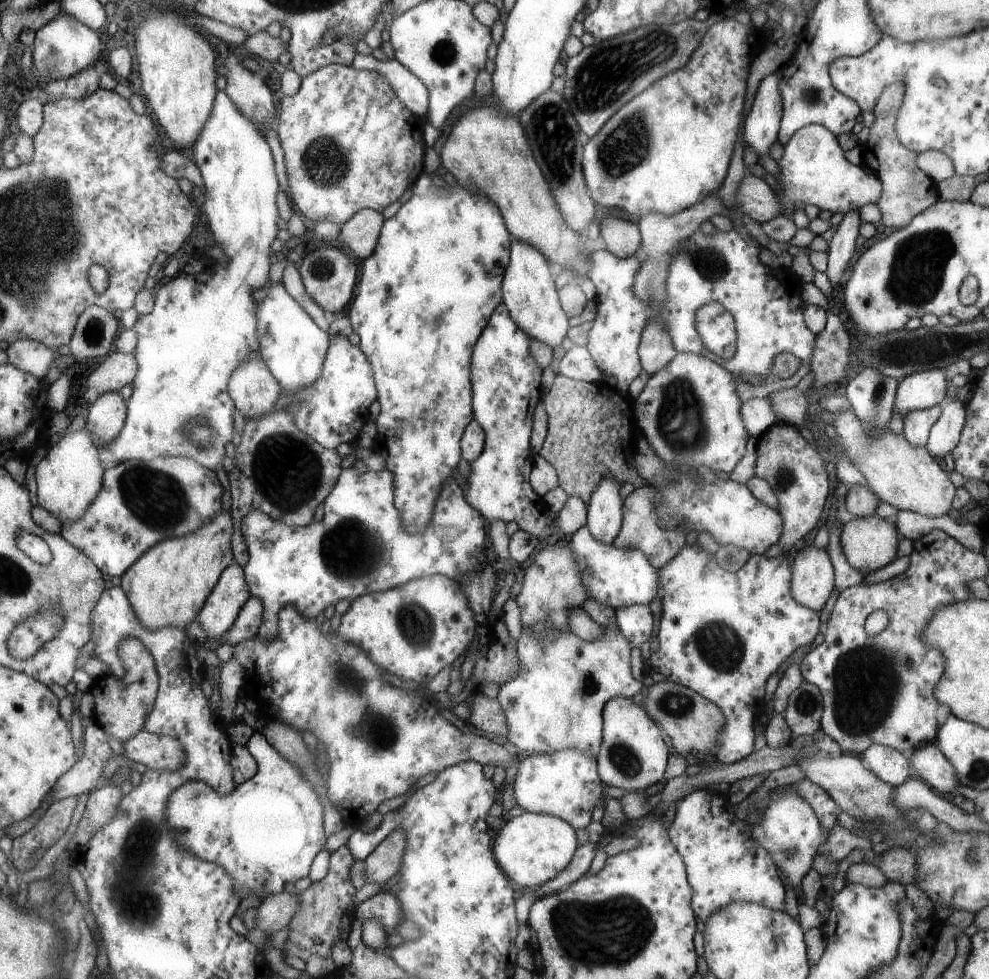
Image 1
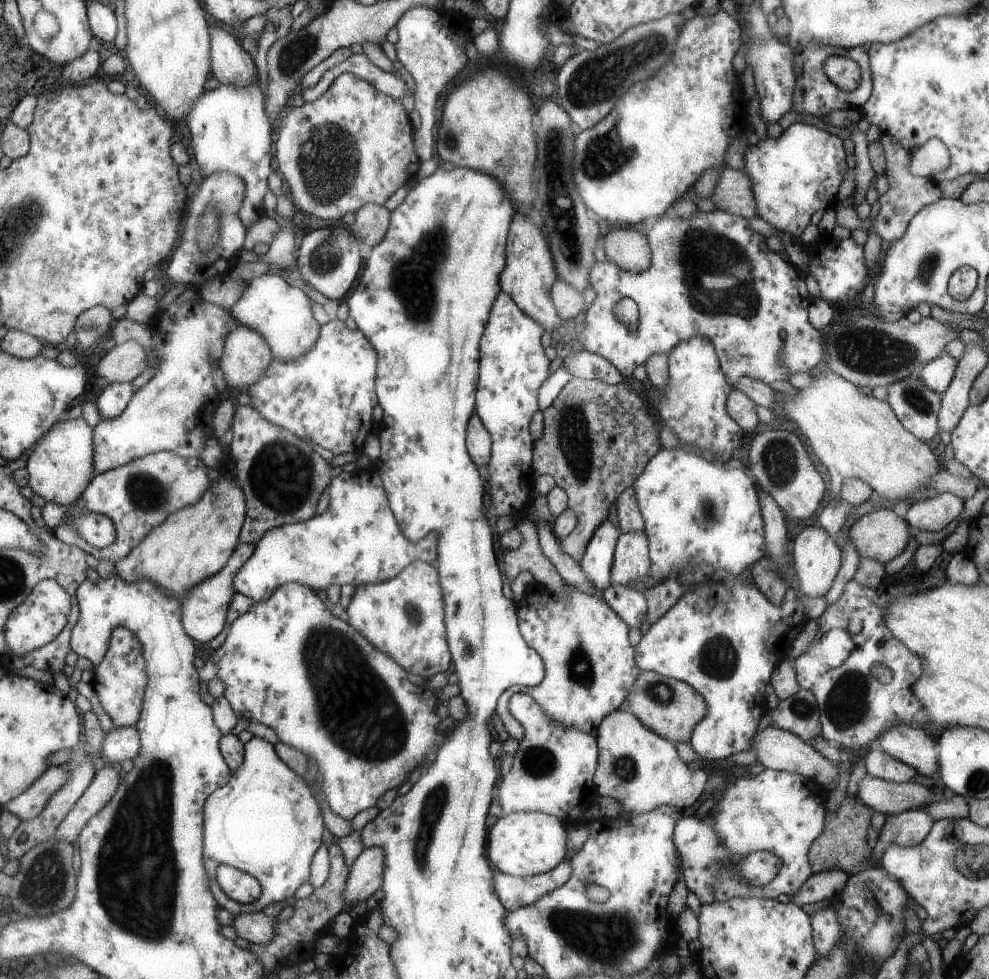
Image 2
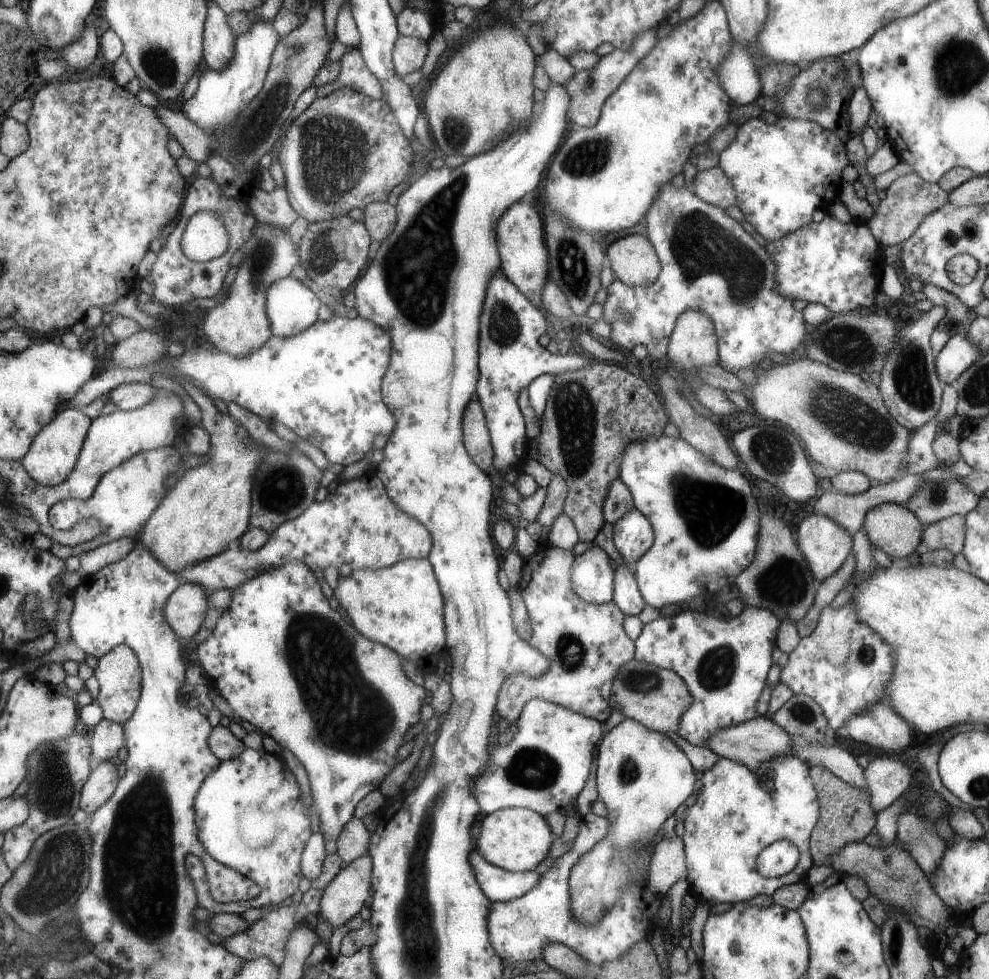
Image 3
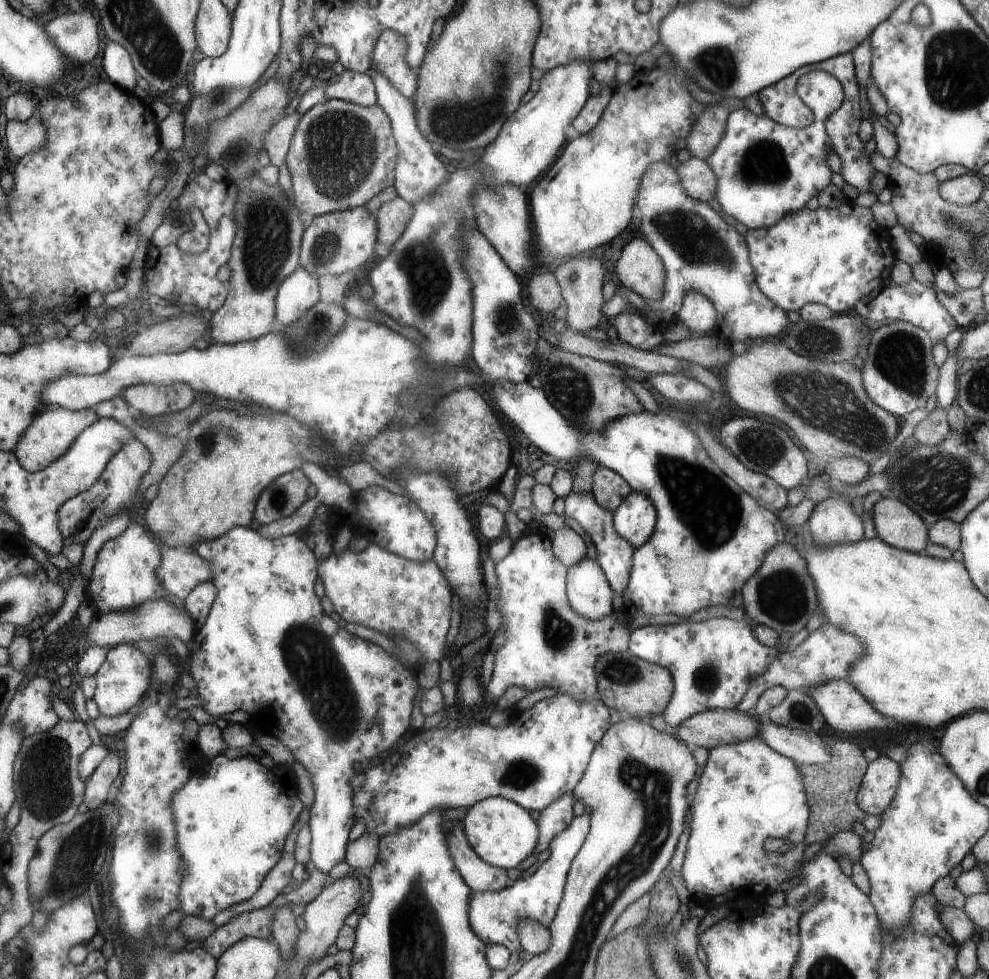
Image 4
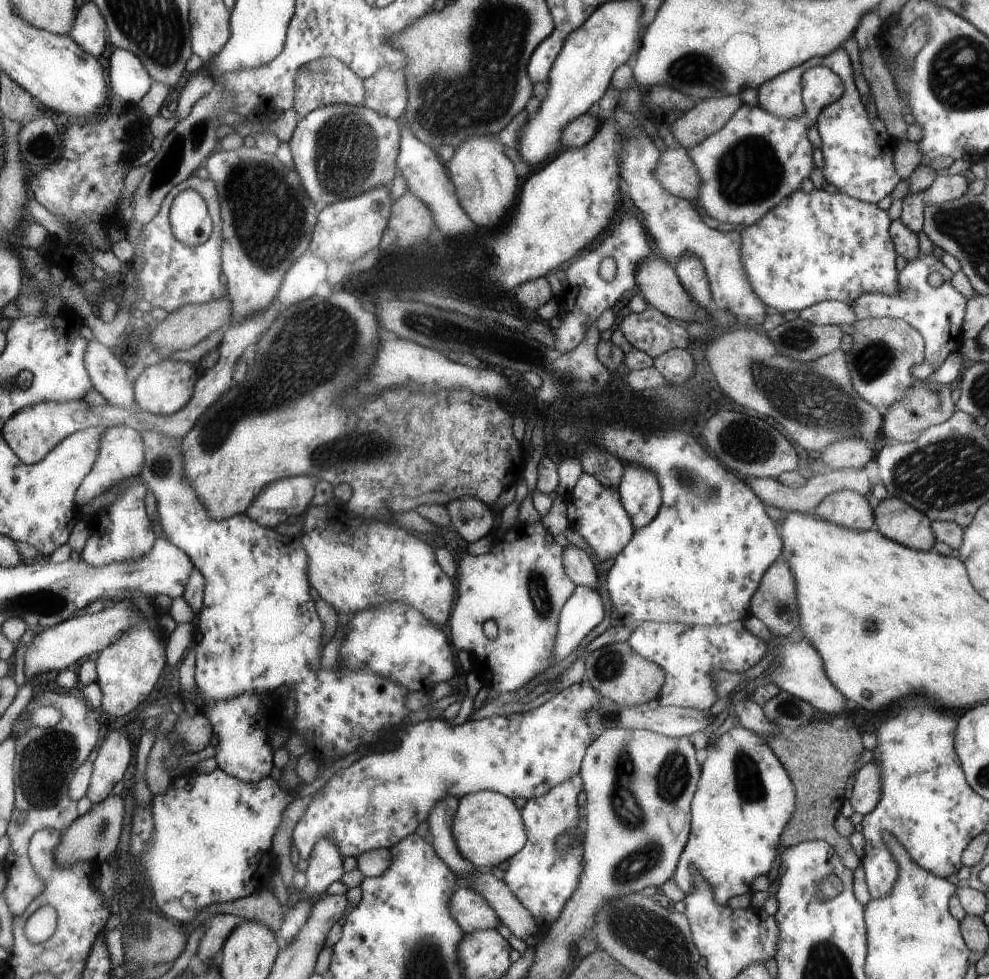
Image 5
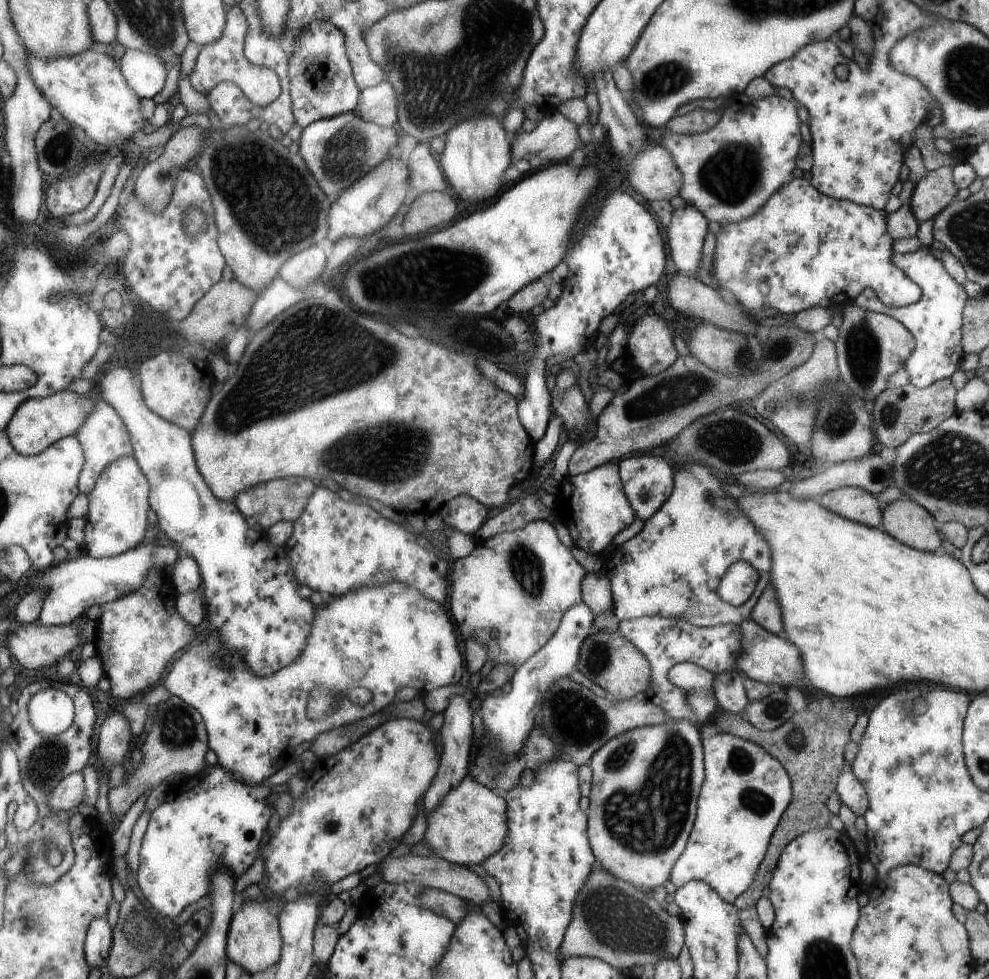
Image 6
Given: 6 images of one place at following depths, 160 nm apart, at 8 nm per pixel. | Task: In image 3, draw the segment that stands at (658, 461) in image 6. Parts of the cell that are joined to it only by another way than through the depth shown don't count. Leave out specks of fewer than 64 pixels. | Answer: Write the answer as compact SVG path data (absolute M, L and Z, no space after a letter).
M635 508L614 522L612 541L625 563L635 564L652 546L650 522Z

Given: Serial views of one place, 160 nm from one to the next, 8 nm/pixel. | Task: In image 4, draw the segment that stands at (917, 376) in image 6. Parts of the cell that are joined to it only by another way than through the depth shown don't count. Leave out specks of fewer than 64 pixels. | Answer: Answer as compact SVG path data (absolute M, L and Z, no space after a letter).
M910 280L908 284L896 285L893 282L887 283L873 289L865 297L856 302L852 312L869 322L883 322L883 320L894 320L911 323L922 328L932 340L934 345L937 340L944 340L948 332L951 332L957 325L947 313L947 310L937 302L935 298L936 288L925 286L924 283Z

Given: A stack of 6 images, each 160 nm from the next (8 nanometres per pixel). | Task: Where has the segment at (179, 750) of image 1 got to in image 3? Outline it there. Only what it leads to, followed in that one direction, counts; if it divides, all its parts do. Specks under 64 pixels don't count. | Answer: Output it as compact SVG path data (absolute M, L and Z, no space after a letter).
M104 718L94 729L91 746L94 766L103 761L113 760L119 754L119 750L126 746L124 725Z

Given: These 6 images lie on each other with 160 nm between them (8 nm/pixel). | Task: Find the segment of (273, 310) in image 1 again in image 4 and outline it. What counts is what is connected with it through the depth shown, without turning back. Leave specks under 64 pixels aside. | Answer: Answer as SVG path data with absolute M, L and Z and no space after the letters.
M300 267L280 286L276 298L276 318L285 326L291 326L319 300L319 280L307 269Z

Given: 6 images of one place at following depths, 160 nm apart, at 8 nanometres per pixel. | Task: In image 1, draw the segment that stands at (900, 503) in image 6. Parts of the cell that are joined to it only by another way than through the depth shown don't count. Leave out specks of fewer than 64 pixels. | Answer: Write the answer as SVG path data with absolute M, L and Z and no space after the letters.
M877 515L853 517L842 526L839 534L839 542L843 548L845 559L853 568L867 575L886 566L891 560L895 559L895 546L897 546L897 530L895 524L885 522Z

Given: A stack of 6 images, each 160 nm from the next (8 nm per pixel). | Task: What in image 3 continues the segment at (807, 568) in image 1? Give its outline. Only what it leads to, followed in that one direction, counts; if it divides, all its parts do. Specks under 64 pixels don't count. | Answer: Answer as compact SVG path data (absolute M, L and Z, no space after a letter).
M815 512L811 516L804 518L799 524L796 531L797 534L797 548L803 554L807 561L809 570L820 584L825 578L831 576L851 554L852 538L851 535L839 524L834 523L830 518L825 515L820 515Z

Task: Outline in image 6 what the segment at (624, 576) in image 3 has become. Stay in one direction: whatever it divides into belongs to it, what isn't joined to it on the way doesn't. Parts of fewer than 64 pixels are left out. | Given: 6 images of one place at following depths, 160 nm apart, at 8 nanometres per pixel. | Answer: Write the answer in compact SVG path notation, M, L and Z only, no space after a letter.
M607 461L587 472L568 475L557 483L554 494L555 508L576 548L599 556L599 552L611 542L619 530L633 522L635 512L631 507L619 475L619 463Z

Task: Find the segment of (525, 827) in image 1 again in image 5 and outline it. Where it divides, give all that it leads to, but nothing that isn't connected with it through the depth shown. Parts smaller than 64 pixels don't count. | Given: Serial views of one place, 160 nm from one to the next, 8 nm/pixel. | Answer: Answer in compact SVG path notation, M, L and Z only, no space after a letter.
M477 791L458 800L452 816L451 834L460 857L466 858L479 870L488 870L505 858L519 853L527 840L527 831L520 810L504 794L493 791Z

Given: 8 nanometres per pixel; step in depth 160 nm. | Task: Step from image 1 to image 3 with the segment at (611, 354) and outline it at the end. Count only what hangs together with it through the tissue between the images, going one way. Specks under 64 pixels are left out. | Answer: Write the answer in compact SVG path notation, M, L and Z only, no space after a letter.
M670 183L661 185L660 193L656 196L656 200L649 205L648 212L645 213L645 236L649 239L649 242L656 249L656 255L660 259L660 274L656 278L655 282L648 285L626 285L622 283L617 277L614 277L613 281L606 287L606 298L602 303L602 316L603 319L611 327L611 332L607 338L619 346L623 350L632 350L635 344L643 344L651 358L659 360L667 354L668 350L668 338L669 335L675 330L676 322L679 320L679 316L684 310L701 311L705 313L711 320L716 333L719 346L719 357L717 364L728 371L735 370L747 370L752 369L756 371L757 366L764 365L766 361L769 361L765 354L767 352L775 352L775 354L783 354L786 358L801 355L802 348L807 341L807 324L803 321L800 310L796 310L791 305L793 301L790 298L785 298L784 295L780 295L776 289L776 263L768 255L766 250L763 250L759 244L753 242L753 238L741 228L741 224L737 226L737 221L733 220L727 212L723 214L723 209L717 208L712 204L706 203L701 200L689 187L682 186L681 188L673 188Z

